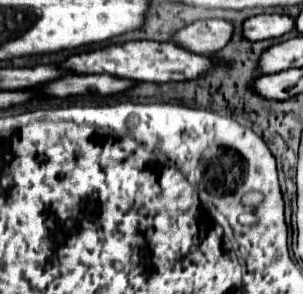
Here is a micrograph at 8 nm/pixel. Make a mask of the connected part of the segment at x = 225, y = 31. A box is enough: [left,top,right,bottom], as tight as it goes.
[174,20,234,54]

